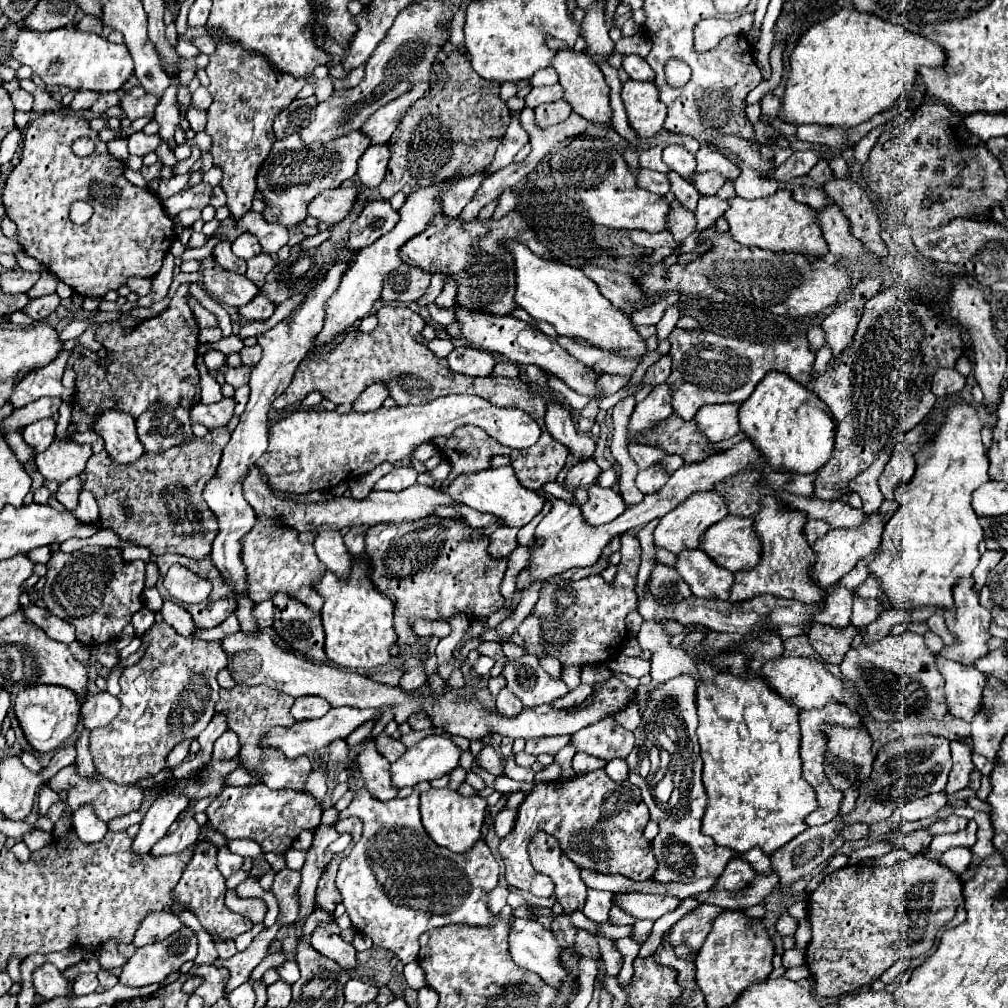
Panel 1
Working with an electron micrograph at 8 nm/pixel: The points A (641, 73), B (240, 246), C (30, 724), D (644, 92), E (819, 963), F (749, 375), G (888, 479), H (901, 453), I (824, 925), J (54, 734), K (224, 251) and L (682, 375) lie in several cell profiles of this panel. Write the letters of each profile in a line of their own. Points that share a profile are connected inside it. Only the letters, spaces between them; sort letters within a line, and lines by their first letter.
A
B
C J
D
E I
F L
G H
K

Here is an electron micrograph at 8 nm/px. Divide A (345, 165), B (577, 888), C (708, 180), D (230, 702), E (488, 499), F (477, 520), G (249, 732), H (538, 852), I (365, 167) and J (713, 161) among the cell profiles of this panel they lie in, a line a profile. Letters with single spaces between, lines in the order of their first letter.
A
B H
C
D G
E
F
I
J

